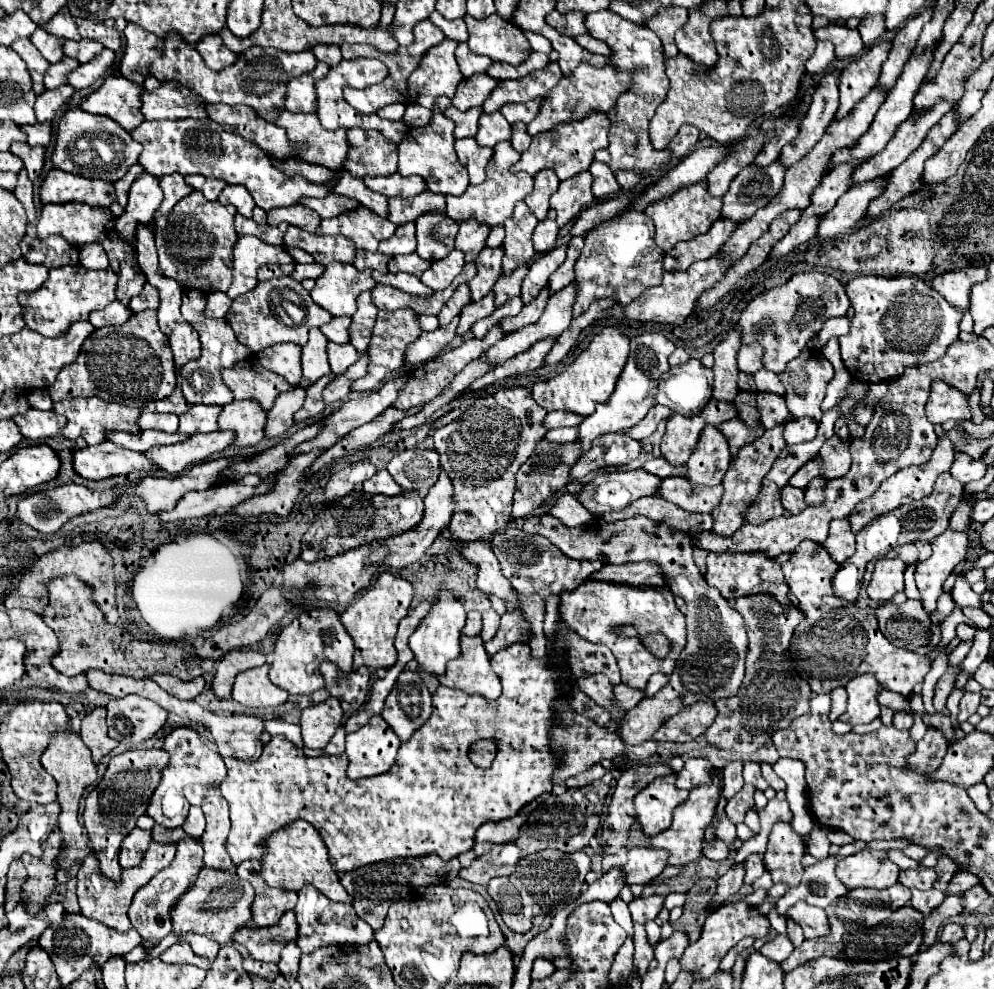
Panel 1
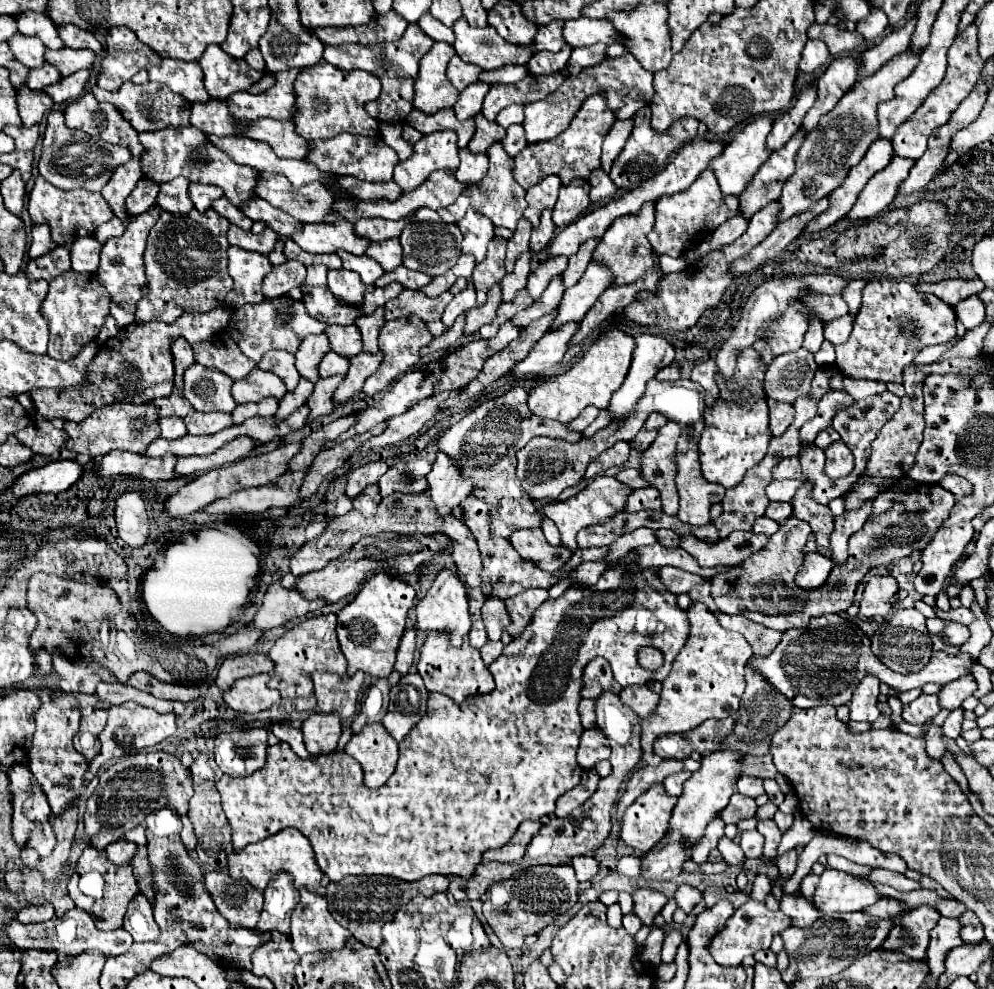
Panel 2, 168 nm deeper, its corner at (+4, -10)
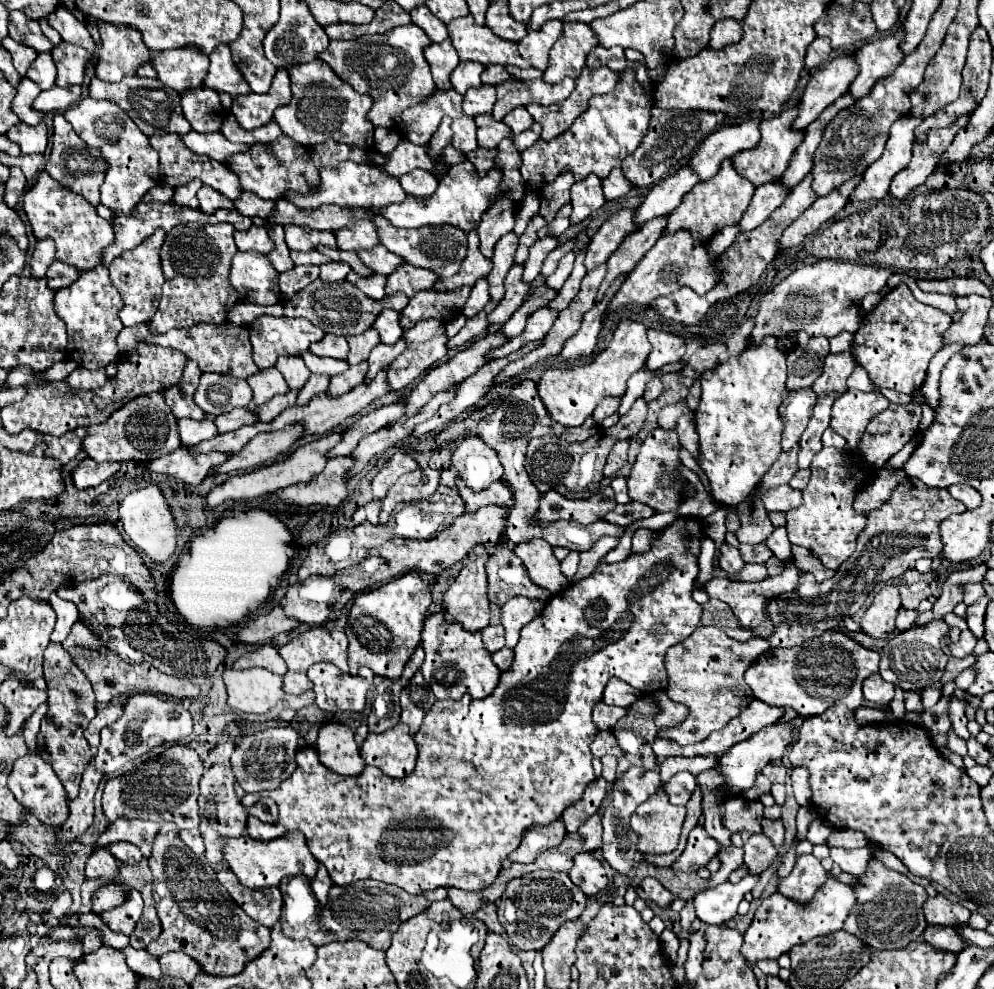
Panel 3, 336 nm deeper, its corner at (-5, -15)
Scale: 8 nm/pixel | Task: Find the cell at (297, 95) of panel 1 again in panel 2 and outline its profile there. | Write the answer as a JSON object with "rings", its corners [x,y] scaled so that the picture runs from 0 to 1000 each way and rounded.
{"rings":[[[291,70],[279,74],[279,84],[263,94],[263,96],[253,96],[248,92],[234,94],[228,100],[230,114],[236,120],[263,120],[263,118],[273,118],[281,122],[295,122],[299,116],[299,96],[297,96],[297,80],[303,74],[303,70]]]}

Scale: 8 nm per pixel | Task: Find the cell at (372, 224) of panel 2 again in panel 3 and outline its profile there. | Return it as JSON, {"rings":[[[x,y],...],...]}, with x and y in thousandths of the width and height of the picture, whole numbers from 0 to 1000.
{"rings":[[[356,222],[354,226],[334,233],[338,239],[338,247],[342,253],[356,253],[360,255],[362,251],[374,251],[382,247],[378,231],[372,222]]]}

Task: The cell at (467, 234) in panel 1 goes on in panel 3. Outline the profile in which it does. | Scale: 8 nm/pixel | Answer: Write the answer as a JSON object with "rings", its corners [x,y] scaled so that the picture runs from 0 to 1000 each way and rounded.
{"rings":[[[505,198],[493,208],[489,218],[485,218],[485,224],[483,224],[479,235],[483,239],[483,253],[489,261],[495,259],[497,247],[503,243],[503,239],[517,233],[517,224],[519,224],[519,212],[517,210],[519,208],[515,206],[515,202]]]}

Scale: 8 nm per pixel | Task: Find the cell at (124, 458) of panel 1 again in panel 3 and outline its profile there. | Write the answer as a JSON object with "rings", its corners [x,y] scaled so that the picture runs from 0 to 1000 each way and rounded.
{"rings":[[[181,451],[177,457],[171,457],[163,463],[149,467],[147,473],[151,477],[175,481],[185,489],[201,489],[211,477],[217,475],[217,471],[227,467],[229,461],[231,459],[225,459],[225,457],[197,459],[197,457],[191,457],[187,451]]]}

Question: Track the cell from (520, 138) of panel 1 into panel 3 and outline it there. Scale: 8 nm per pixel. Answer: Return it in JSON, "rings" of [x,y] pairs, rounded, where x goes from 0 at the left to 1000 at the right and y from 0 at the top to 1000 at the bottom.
{"rings":[[[537,123],[529,133],[515,138],[515,142],[517,142],[517,146],[521,148],[521,152],[523,152],[523,154],[525,154],[525,152],[529,152],[531,148],[535,148],[541,140],[543,140],[543,125],[539,125],[539,123]]]}

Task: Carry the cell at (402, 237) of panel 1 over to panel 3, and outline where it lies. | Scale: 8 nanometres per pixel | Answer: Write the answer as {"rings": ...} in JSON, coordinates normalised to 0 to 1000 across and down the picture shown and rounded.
{"rings":[[[382,247],[378,251],[372,251],[372,253],[364,253],[364,255],[360,253],[360,259],[374,275],[386,277],[386,279],[396,275],[396,271],[400,271],[400,267],[406,265],[402,259],[396,259],[392,253],[384,251]]]}

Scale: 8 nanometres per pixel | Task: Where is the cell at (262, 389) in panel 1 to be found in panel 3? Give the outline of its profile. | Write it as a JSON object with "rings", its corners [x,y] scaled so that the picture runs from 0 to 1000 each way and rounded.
{"rings":[[[270,372],[270,374],[262,374],[256,380],[249,382],[249,388],[256,396],[256,408],[262,411],[266,406],[270,406],[274,400],[278,398],[288,398],[290,390],[284,382],[284,378],[278,372]]]}

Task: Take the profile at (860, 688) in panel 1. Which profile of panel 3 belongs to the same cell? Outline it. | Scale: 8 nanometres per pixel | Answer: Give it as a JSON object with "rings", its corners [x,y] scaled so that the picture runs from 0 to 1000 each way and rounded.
{"rings":[[[877,681],[869,688],[869,706],[883,714],[889,714],[899,706],[899,692],[891,690],[885,681]]]}

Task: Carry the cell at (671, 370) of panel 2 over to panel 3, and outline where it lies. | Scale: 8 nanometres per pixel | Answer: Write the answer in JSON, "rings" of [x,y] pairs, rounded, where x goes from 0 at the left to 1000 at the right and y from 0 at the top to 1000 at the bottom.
{"rings":[[[654,384],[652,388],[650,388],[650,394],[648,394],[648,404],[650,406],[654,406],[654,404],[658,404],[658,402],[662,402],[664,400],[664,396],[666,396],[666,384]]]}

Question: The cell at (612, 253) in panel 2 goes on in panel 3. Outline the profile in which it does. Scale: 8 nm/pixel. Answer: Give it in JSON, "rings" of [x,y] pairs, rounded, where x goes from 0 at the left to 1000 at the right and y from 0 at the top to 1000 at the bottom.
{"rings":[[[692,168],[680,172],[676,178],[668,180],[666,184],[662,184],[650,198],[650,202],[646,204],[646,208],[640,214],[640,224],[648,226],[656,220],[662,218],[672,218],[688,200],[688,196],[692,196],[698,186],[702,186],[704,180],[700,178],[700,174]]]}

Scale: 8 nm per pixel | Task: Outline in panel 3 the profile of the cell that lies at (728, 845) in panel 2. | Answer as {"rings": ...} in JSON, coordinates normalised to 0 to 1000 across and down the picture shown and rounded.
{"rings":[[[714,805],[708,807],[706,811],[708,817],[708,837],[718,845],[726,855],[734,855],[734,841],[726,835],[726,821],[714,811]]]}

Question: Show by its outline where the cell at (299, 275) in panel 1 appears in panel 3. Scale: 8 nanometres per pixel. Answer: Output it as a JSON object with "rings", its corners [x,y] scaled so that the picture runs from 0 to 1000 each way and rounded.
{"rings":[[[330,265],[330,267],[322,269],[322,281],[332,283],[332,285],[340,285],[340,283],[346,283],[352,273],[354,271],[346,265]]]}

